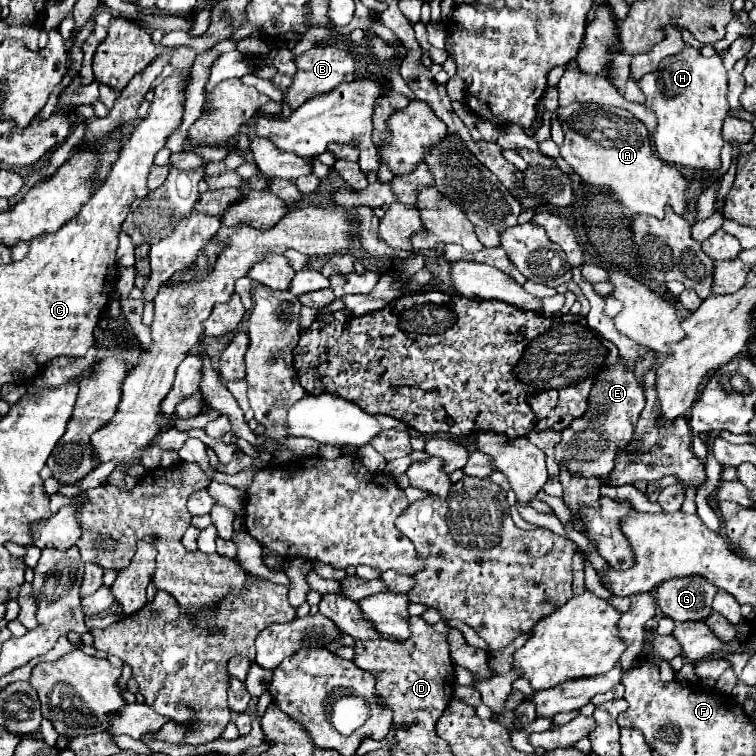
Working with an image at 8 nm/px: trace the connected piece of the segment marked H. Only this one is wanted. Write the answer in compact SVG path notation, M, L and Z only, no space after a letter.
M684 46L680 54L668 56L662 66L640 80L646 94L646 106L656 112L658 130L654 134L654 148L664 162L686 168L720 168L720 150L724 140L720 136L722 120L730 112L728 106L728 74L718 54L706 58L696 48Z

